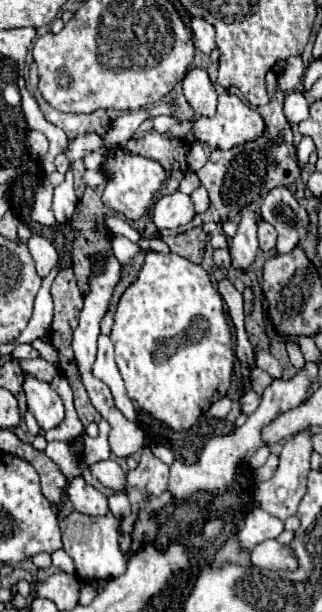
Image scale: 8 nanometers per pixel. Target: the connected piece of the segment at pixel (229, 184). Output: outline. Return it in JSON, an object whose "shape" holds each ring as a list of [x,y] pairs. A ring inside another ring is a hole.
{"shape":[[[268,73],[266,85],[270,91],[270,103],[264,107],[258,107],[258,113],[264,117],[266,123],[266,139],[254,139],[242,145],[236,145],[228,151],[216,149],[208,157],[206,165],[198,171],[198,177],[202,185],[208,189],[210,205],[220,213],[220,217],[230,211],[232,207],[240,213],[244,207],[256,203],[258,197],[264,197],[274,187],[286,187],[300,179],[300,165],[296,159],[296,149],[292,143],[292,129],[282,113],[282,101],[284,93],[276,87],[276,73]],[[224,185],[224,195],[222,195]]]}

